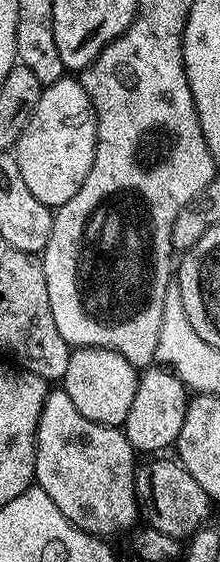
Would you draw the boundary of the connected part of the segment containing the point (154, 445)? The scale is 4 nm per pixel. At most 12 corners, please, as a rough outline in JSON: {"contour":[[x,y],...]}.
{"contour":[[169,370],[140,375],[123,429],[138,452],[165,450],[190,391]]}

